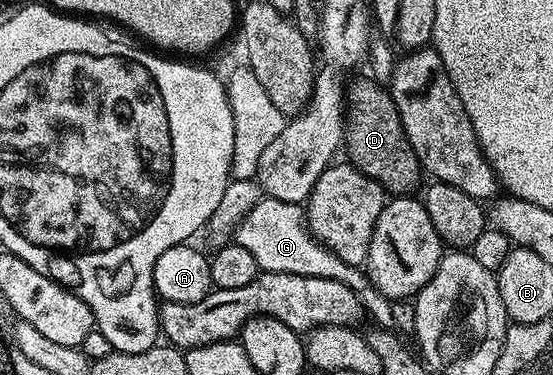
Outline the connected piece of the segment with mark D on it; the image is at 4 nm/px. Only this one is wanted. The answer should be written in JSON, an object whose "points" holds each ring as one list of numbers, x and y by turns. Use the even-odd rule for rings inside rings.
{"points":[[373,81,356,84,353,82,348,89,348,104,345,113,344,151,350,154,348,159,352,166,360,173,372,177,372,181,379,183,387,192,409,192,406,190,417,181,418,175,420,176,420,164,412,145,408,141,408,137,404,133,402,122,400,121,400,113,396,109,394,99,390,96,389,90]]}

